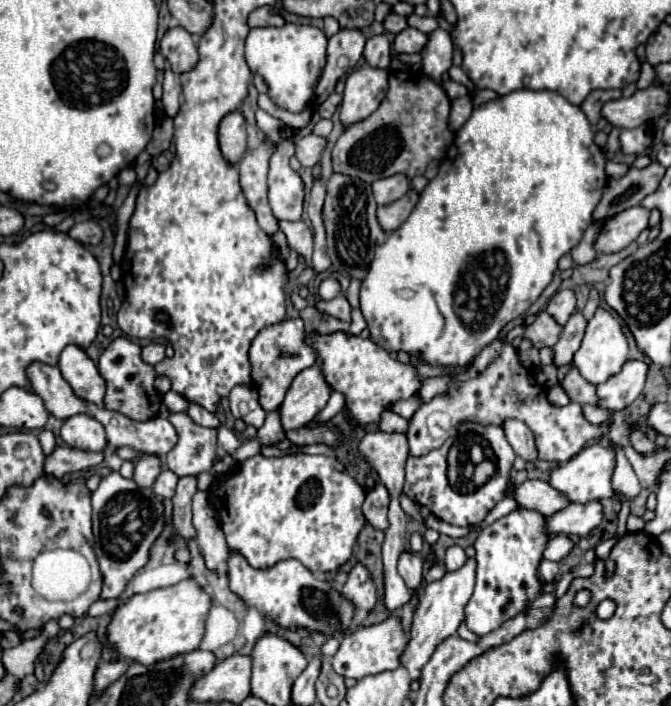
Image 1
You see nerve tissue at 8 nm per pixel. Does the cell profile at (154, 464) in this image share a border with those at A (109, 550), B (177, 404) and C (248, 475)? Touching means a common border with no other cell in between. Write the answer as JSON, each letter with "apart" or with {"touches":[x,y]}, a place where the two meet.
{"A":{"touches":[139,485]},"B":"apart","C":"apart"}

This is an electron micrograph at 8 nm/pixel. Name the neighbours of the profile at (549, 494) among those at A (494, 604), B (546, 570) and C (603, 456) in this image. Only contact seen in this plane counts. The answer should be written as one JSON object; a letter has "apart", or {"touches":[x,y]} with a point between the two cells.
{"A":{"touches":[532,509]},"B":"apart","C":{"touches":[558,490]}}

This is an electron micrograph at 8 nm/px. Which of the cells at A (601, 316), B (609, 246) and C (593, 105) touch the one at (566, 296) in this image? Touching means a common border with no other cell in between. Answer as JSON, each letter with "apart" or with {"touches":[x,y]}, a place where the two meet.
{"A":"apart","B":"apart","C":"apart"}

